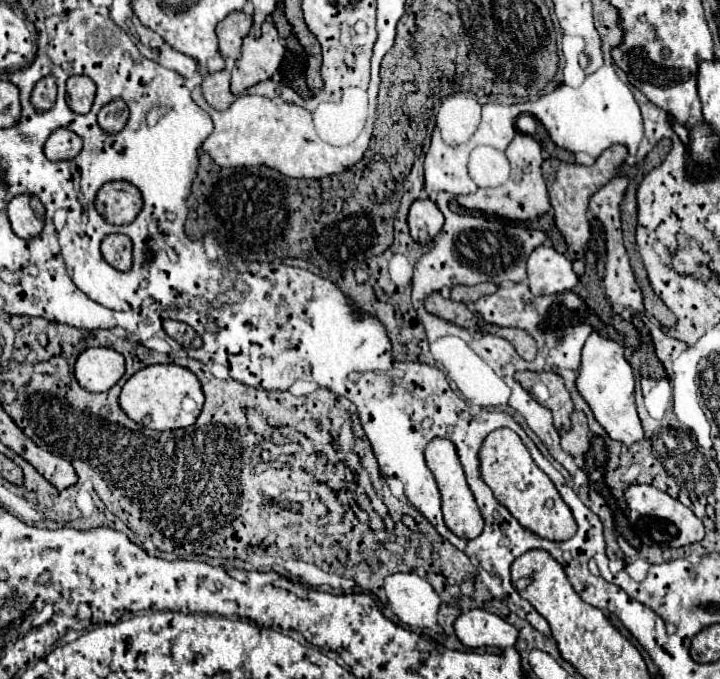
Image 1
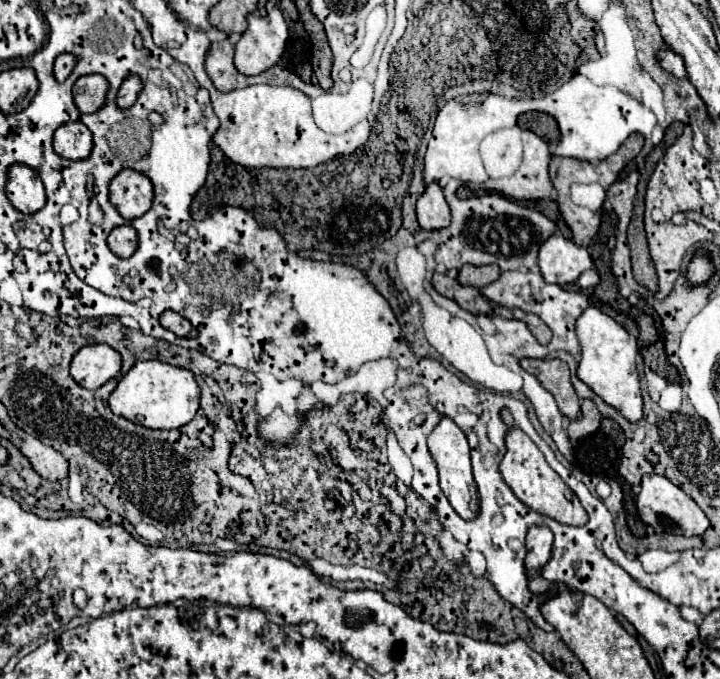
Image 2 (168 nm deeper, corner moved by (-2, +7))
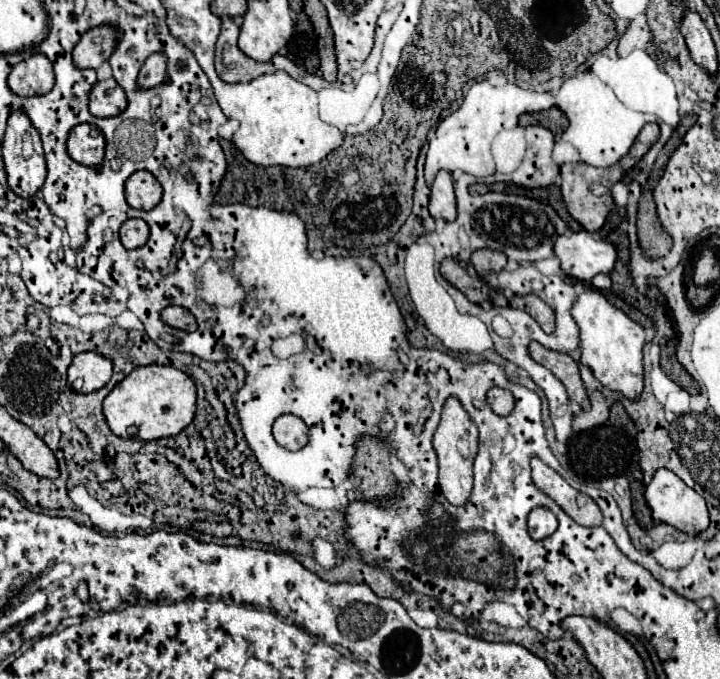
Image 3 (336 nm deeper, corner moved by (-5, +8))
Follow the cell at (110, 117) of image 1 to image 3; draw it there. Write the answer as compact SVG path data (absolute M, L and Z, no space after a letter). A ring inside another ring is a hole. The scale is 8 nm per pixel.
M155 53L155 55L147 57L147 61L143 63L143 67L137 75L137 87L151 89L151 87L161 85L163 79L165 79L165 55Z

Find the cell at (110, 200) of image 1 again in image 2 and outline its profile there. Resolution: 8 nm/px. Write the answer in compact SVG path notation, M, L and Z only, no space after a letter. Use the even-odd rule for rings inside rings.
M122 170L110 184L110 202L126 220L146 214L152 208L152 200L152 182L136 170Z

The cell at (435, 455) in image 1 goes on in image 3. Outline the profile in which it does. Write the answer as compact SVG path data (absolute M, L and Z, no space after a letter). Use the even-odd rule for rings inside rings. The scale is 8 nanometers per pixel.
M449 397L445 401L441 423L439 423L435 437L433 437L433 447L435 447L435 453L439 459L441 493L445 495L445 499L451 505L465 505L471 497L471 491L473 491L473 459L477 455L477 427L473 425L473 421L469 419L469 415L465 413L465 409L461 407L461 403L455 397ZM461 441L467 443L467 449L469 449L467 455L463 455L459 451Z

